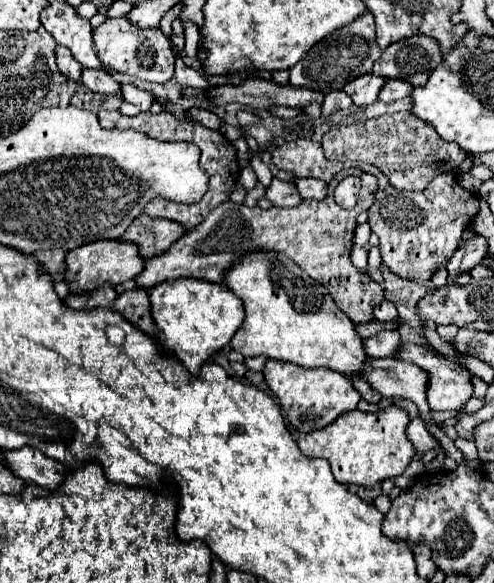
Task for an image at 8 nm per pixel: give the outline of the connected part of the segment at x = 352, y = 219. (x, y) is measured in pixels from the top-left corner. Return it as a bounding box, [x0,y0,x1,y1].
[136,167,384,325]

